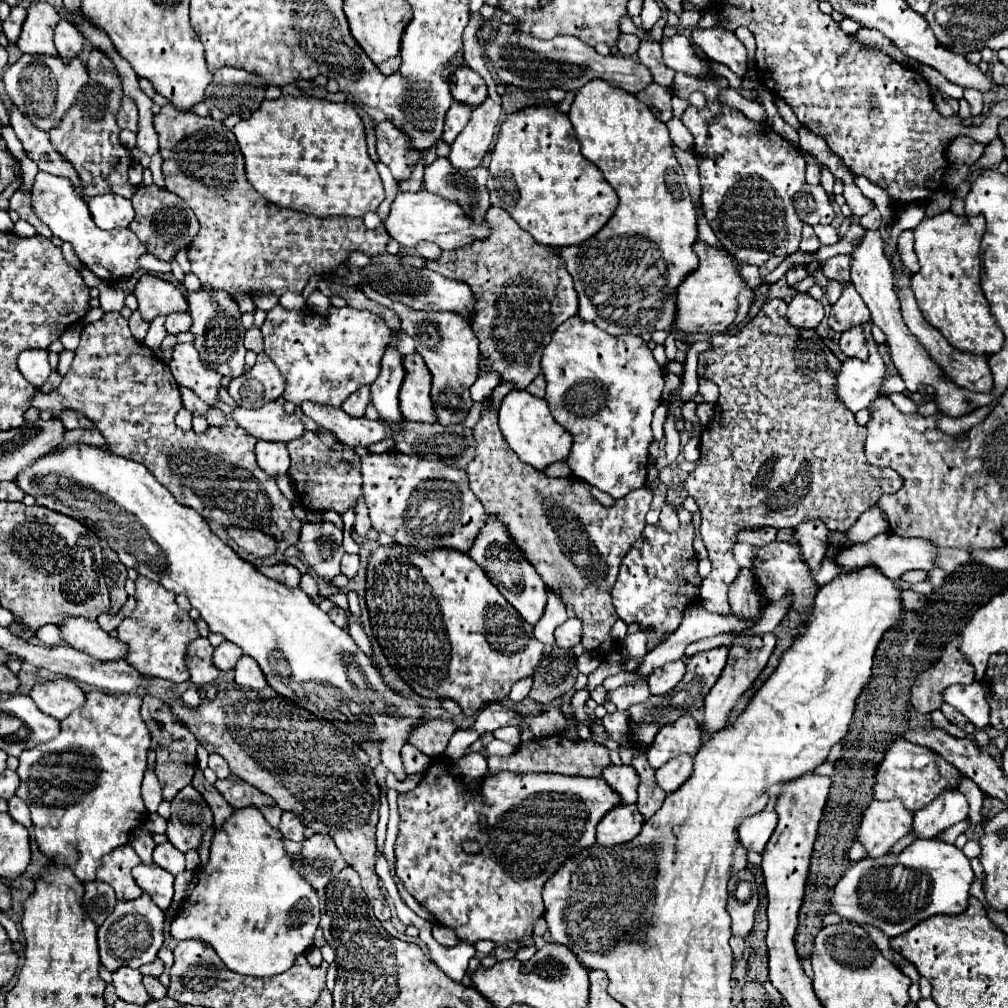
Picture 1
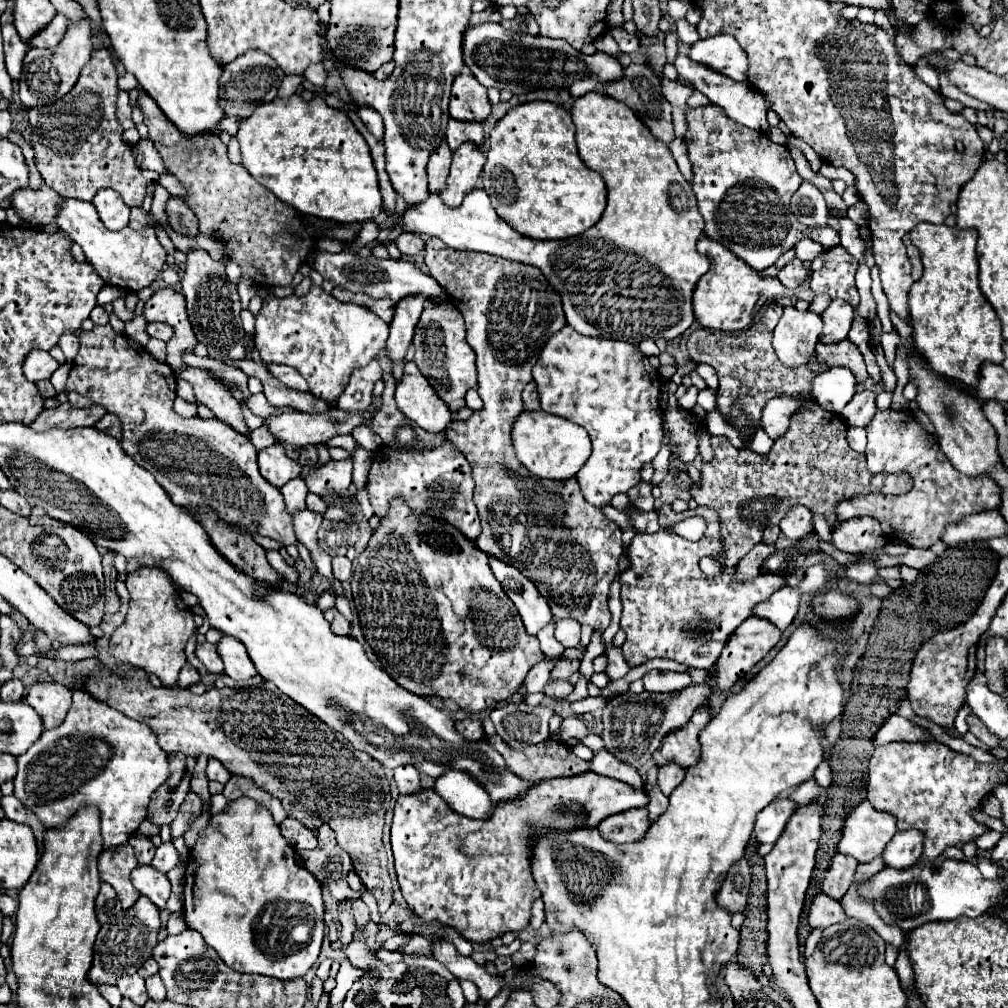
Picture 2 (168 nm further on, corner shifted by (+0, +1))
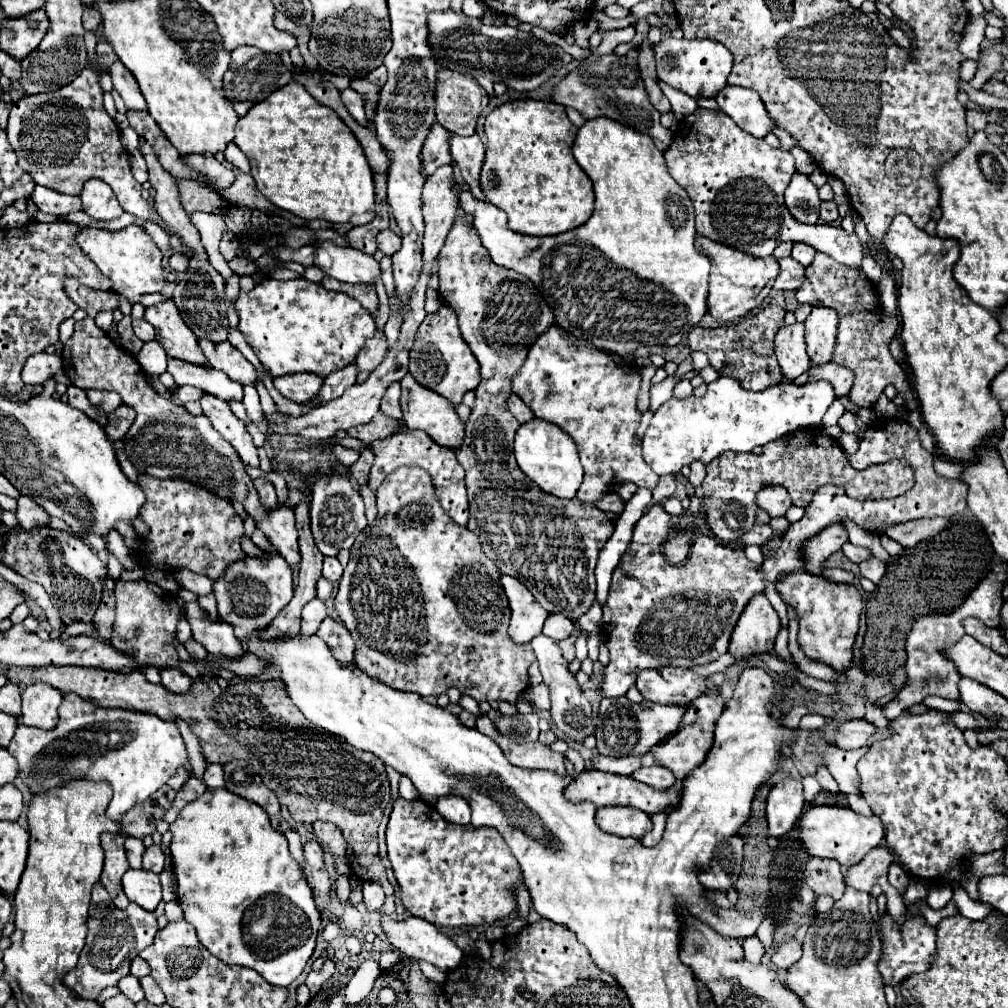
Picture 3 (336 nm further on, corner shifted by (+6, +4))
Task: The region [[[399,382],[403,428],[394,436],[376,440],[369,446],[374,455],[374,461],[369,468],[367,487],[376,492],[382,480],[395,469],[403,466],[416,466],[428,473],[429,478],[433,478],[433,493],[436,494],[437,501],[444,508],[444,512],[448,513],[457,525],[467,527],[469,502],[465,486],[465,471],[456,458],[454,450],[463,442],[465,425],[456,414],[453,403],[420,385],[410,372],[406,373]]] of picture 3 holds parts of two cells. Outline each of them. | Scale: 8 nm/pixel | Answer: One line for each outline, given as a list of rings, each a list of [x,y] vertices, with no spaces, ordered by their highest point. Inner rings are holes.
[[[410,372],[406,373],[399,382],[401,385],[400,408],[403,416],[402,424],[407,429],[425,431],[439,445],[453,449],[459,448],[465,435],[465,425],[456,414],[455,405],[440,394],[420,385]]]
[[[405,425],[394,436],[376,440],[369,448],[374,455],[373,464],[369,468],[369,482],[367,484],[371,491],[376,492],[382,484],[382,480],[395,469],[403,466],[416,466],[428,473],[429,478],[433,478],[433,493],[436,494],[437,501],[444,508],[444,512],[448,513],[448,516],[457,525],[467,527],[469,502],[465,486],[465,471],[456,458],[453,448],[439,445],[425,431],[407,429]]]

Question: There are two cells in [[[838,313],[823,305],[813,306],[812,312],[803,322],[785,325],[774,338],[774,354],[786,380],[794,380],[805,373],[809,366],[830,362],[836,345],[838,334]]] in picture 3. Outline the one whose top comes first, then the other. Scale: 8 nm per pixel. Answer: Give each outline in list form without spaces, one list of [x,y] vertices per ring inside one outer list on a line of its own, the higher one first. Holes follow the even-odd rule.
[[[823,305],[813,306],[805,319],[805,345],[810,356],[810,364],[830,362],[838,334],[838,313]]]
[[[804,322],[785,325],[774,338],[774,354],[786,380],[794,380],[809,369],[810,356],[805,345]]]

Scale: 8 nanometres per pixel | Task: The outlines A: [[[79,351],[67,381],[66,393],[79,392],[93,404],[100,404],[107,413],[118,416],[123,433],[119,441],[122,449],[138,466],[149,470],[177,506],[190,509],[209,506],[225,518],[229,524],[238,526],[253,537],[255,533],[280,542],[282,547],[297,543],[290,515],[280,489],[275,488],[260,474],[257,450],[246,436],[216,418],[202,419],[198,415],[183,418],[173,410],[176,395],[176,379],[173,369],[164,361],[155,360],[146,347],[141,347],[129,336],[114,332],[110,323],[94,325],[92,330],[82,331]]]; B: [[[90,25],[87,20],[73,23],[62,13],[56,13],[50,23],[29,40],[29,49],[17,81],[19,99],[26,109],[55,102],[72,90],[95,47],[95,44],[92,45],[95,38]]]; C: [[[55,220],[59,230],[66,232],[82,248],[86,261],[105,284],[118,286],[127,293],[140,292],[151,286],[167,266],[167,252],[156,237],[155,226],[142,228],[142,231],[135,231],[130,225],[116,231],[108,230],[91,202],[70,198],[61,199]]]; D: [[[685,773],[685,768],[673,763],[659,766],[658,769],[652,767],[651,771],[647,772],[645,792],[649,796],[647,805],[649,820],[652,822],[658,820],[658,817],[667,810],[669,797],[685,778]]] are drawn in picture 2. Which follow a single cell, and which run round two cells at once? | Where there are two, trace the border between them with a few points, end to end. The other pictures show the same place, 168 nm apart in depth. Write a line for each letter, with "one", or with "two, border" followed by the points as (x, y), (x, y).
A: one
B: two, border (69, 21), (61, 37), (53, 47), (29, 47)
C: one
D: two, border (657, 769), (656, 784), (668, 797)

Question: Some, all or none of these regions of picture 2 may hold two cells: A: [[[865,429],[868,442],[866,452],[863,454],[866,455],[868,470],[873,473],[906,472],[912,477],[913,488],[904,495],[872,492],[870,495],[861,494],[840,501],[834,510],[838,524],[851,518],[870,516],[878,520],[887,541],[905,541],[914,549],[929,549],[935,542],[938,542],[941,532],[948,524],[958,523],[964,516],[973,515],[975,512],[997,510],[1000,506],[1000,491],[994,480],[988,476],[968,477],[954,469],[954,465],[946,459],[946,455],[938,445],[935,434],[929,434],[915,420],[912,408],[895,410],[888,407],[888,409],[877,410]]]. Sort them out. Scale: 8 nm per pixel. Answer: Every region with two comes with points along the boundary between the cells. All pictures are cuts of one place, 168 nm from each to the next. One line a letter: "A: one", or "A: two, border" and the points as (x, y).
A: one

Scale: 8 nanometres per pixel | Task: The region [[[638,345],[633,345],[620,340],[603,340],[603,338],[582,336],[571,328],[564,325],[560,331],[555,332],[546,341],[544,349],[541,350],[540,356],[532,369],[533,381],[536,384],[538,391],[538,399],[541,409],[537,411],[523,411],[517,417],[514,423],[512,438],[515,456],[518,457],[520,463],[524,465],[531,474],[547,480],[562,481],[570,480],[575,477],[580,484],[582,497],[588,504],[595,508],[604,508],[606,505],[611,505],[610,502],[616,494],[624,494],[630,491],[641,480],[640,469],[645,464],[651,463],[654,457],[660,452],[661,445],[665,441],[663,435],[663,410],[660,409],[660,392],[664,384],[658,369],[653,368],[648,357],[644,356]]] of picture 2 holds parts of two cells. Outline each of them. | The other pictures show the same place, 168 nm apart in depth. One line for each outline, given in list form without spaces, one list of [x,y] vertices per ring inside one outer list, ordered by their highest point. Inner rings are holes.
[[[564,325],[546,341],[544,349],[532,369],[533,381],[538,391],[541,410],[583,426],[592,444],[591,455],[576,474],[582,497],[595,508],[604,508],[616,494],[630,491],[641,480],[640,469],[651,463],[665,441],[663,435],[663,410],[660,409],[660,392],[664,384],[658,369],[653,368],[648,357],[638,345],[620,340],[582,336]]]
[[[541,409],[521,412],[515,420],[512,438],[515,456],[520,463],[531,474],[547,480],[565,482],[575,477],[592,452],[590,437],[583,426]]]

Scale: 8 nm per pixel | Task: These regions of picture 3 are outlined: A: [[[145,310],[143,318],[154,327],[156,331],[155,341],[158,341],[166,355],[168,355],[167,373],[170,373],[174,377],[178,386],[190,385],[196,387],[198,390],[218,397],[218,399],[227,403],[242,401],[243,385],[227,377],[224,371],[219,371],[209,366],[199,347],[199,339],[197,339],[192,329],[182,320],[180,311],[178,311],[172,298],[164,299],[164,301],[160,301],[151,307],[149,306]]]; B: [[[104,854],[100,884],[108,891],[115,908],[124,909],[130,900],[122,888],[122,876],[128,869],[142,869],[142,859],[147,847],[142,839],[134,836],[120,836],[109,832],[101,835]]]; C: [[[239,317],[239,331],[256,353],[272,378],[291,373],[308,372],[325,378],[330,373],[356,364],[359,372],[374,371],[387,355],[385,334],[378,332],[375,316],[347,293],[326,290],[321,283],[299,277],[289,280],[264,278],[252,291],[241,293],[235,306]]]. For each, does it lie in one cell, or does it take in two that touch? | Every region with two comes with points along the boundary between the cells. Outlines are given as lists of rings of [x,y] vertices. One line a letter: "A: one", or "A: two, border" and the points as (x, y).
A: two, border (168, 358), (175, 357), (208, 366)
B: two, border (124, 837), (123, 843), (126, 859), (131, 868)
C: two, border (377, 331), (363, 344), (355, 355), (354, 361)

